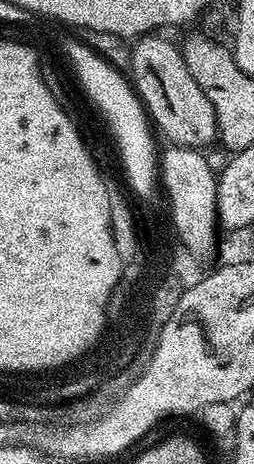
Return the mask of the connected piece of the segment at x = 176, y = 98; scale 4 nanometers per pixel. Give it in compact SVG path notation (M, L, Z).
M163 34L141 35L131 44L131 82L155 130L160 135L164 134L169 144L177 147L207 148L207 143L215 144L218 139L214 105L206 101L206 93L202 93L202 89L198 89L198 81L190 77L183 50L160 35Z

